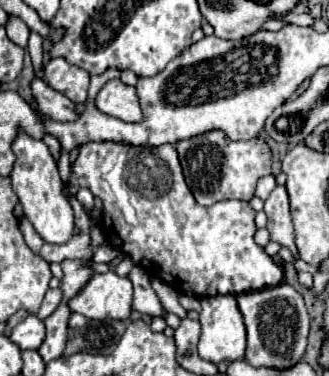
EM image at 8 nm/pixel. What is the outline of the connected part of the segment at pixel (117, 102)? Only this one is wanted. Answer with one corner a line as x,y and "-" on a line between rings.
110,80
100,88
100,94
96,96
96,108
124,122
142,120
136,88
124,84
122,80

